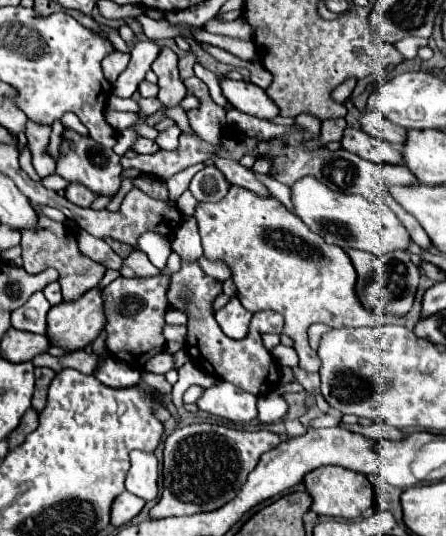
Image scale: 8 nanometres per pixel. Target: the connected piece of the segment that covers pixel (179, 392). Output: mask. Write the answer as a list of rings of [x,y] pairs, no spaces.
[[[187,361],[181,369],[179,369],[179,381],[173,385],[171,391],[171,401],[177,407],[177,411],[183,407],[183,393],[191,387],[191,385],[201,385],[201,387],[211,387],[215,383],[215,377],[211,377],[205,369],[201,369],[199,365],[195,365],[193,361]]]

